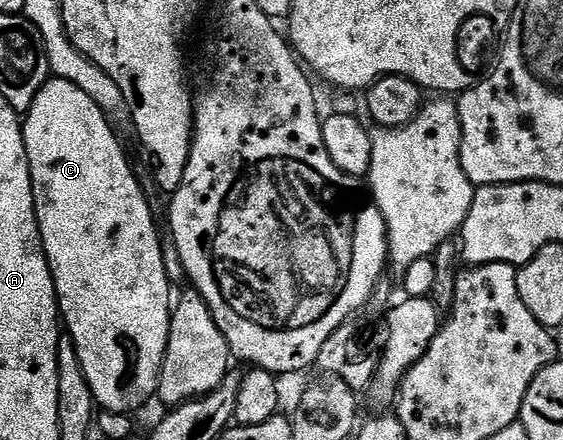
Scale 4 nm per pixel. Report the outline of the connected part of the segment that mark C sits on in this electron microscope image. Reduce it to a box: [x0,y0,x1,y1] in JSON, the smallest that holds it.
[22,78,172,414]

